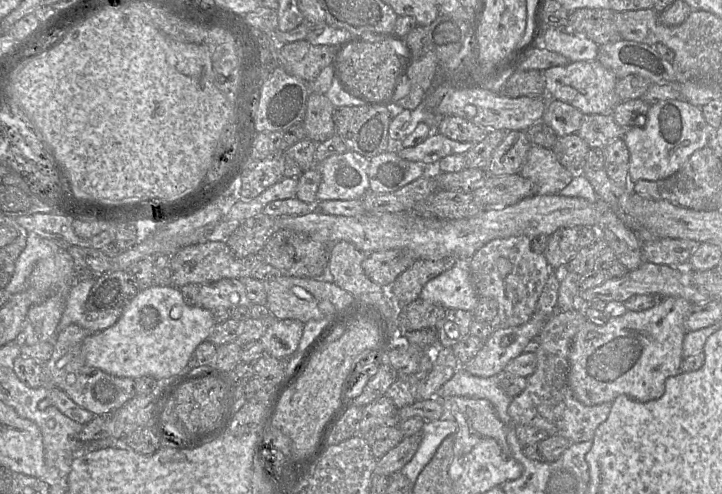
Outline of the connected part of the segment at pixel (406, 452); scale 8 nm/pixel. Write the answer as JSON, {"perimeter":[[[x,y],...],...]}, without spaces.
{"perimeter":[[[420,434],[404,437],[401,442],[377,461],[375,473],[390,477],[409,463],[417,452],[422,439]]]}

